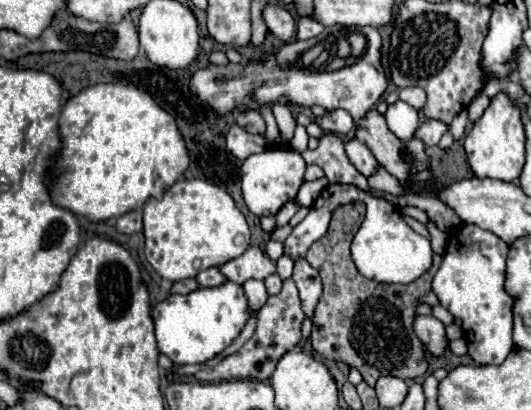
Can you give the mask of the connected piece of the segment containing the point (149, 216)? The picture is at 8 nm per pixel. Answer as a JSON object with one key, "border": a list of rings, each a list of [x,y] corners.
{"border":[[[180,180],[168,192],[162,200],[150,198],[144,204],[144,254],[150,266],[166,280],[178,282],[184,278],[194,278],[200,270],[206,270],[210,266],[220,266],[228,260],[238,258],[246,248],[250,246],[250,230],[246,224],[244,214],[236,208],[232,196],[228,194],[222,184],[210,184],[206,180]]]}

